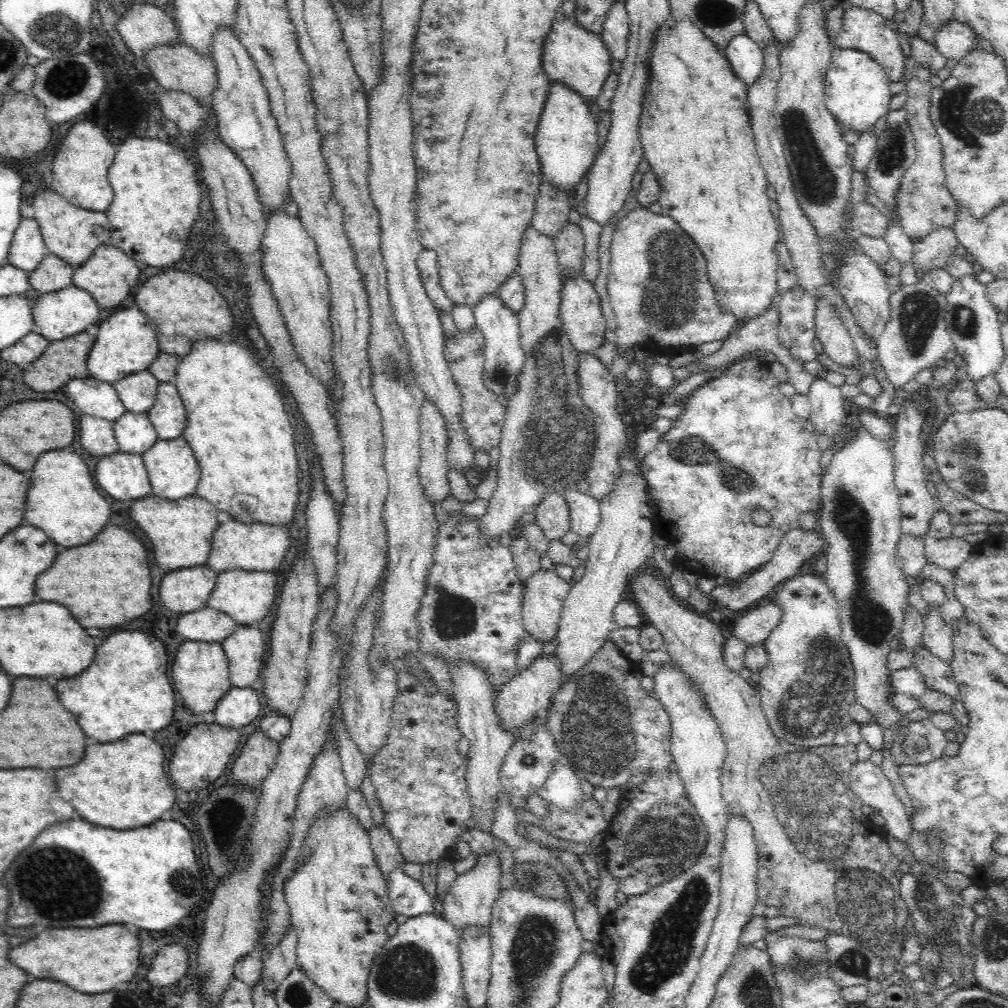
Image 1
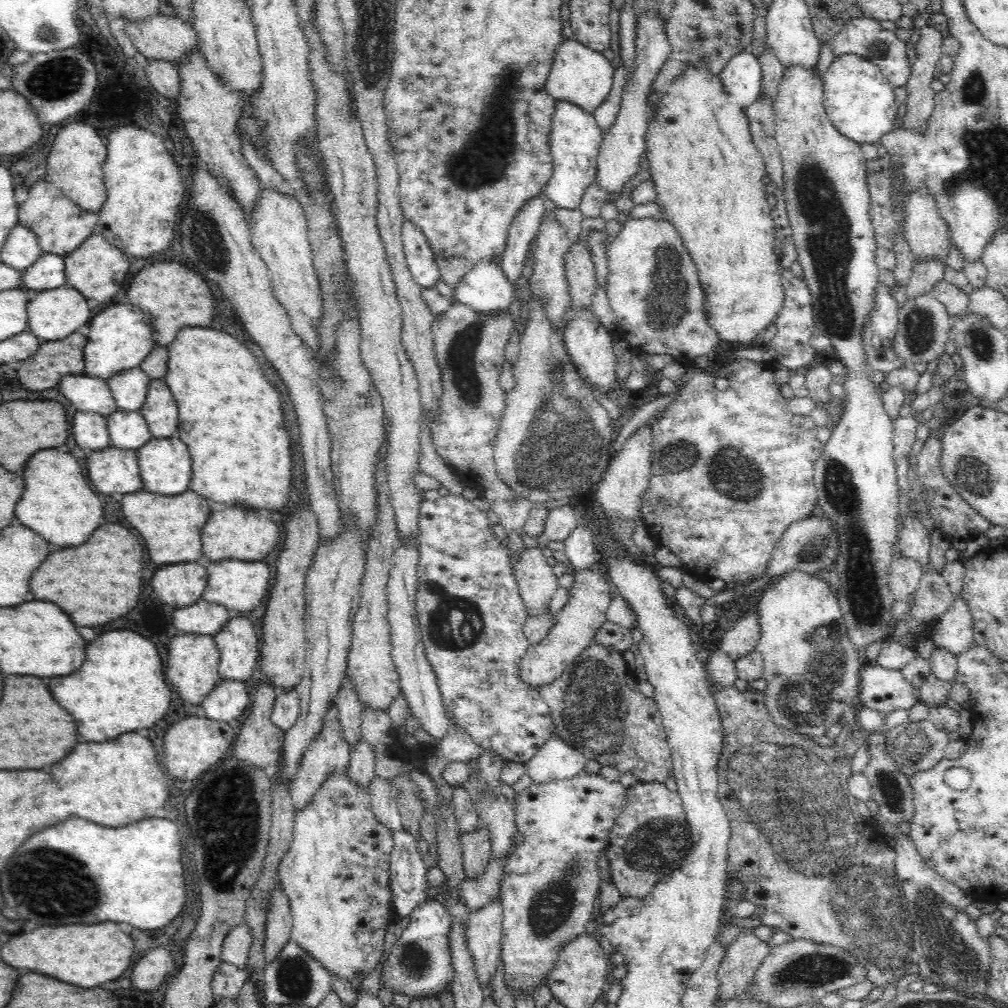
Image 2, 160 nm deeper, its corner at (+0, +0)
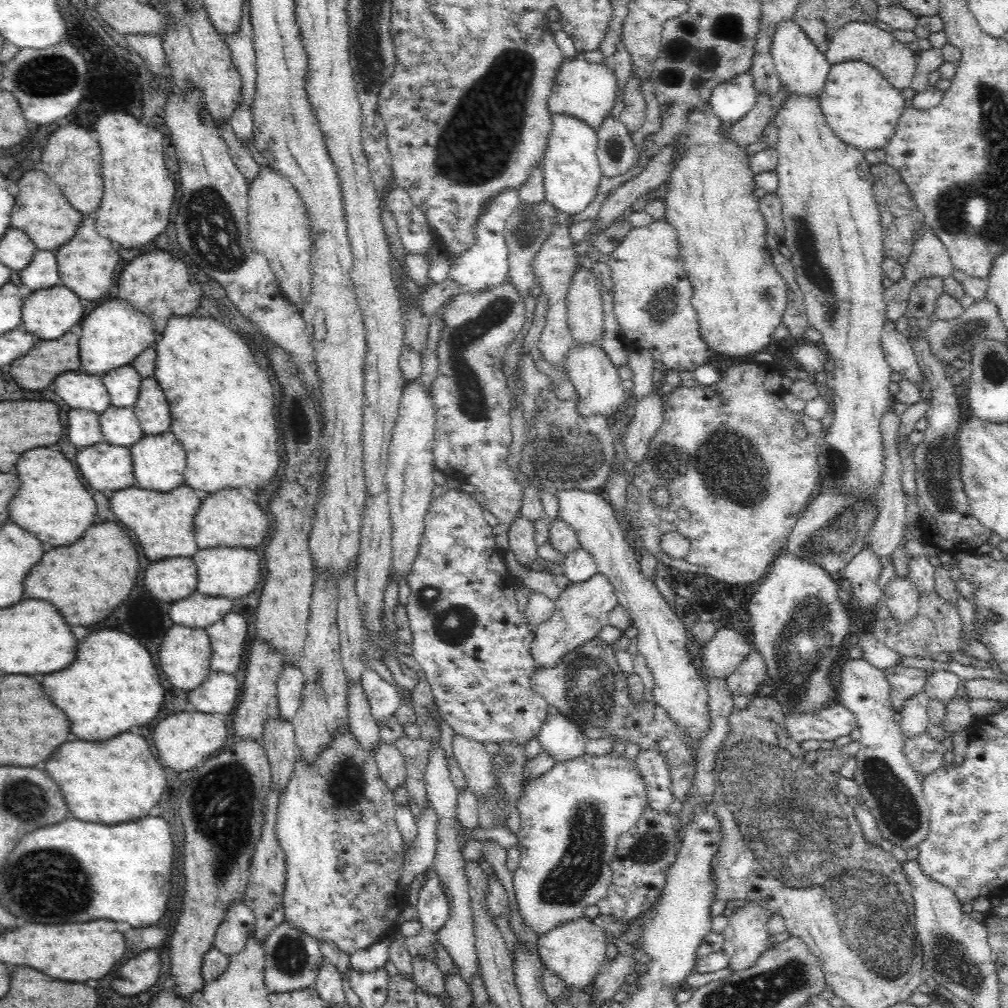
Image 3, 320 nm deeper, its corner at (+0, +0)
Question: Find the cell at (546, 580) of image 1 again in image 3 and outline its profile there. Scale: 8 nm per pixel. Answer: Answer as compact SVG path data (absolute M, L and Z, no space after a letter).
M518 512L518 516L508 523L507 536L509 549L522 566L530 566L536 560L536 542L534 541L534 523L530 518Z

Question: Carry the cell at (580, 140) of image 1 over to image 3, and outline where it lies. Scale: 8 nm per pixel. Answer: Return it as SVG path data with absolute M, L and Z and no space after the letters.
M556 113L548 132L548 147L544 152L543 170L545 200L558 212L576 215L584 212L598 195L603 173L597 157L597 132L590 125L570 115Z

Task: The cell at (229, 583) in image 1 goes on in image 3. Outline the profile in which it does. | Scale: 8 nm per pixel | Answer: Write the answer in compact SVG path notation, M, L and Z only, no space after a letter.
M220 546L198 548L191 559L196 565L196 590L203 595L242 598L254 590L260 580L260 560L252 548Z

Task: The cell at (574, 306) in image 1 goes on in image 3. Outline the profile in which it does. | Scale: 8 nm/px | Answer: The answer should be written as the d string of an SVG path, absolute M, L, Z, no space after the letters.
M576 344L572 347L565 356L565 370L576 389L576 394L580 397L578 412L584 417L602 415L610 420L627 399L627 392L622 386L623 381L618 377L618 368L608 359L604 350L595 344Z

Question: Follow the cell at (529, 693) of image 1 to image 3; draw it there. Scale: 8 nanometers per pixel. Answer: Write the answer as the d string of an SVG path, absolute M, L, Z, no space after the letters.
M600 572L581 583L570 584L555 600L553 615L535 629L531 652L536 667L556 667L561 658L573 652L574 648L596 637L602 628L609 625L610 611L618 604L615 588Z

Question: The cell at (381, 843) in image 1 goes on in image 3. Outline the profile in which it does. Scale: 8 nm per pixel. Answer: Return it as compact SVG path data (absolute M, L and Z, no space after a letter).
M382 741L375 755L381 779L390 789L395 789L396 786L405 782L407 766L404 756L394 743Z

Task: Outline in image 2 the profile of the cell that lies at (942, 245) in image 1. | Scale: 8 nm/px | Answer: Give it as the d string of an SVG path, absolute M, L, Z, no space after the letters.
M913 262L913 271L908 286L905 286L906 297L915 299L930 294L933 286L943 280L944 265L940 262Z

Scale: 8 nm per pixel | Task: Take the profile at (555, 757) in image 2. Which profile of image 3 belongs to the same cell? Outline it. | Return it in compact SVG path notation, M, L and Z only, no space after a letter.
M552 709L540 728L539 738L542 749L554 756L557 762L576 759L576 756L585 754L587 737L580 731L580 727L576 727L574 721L564 719L564 716Z

